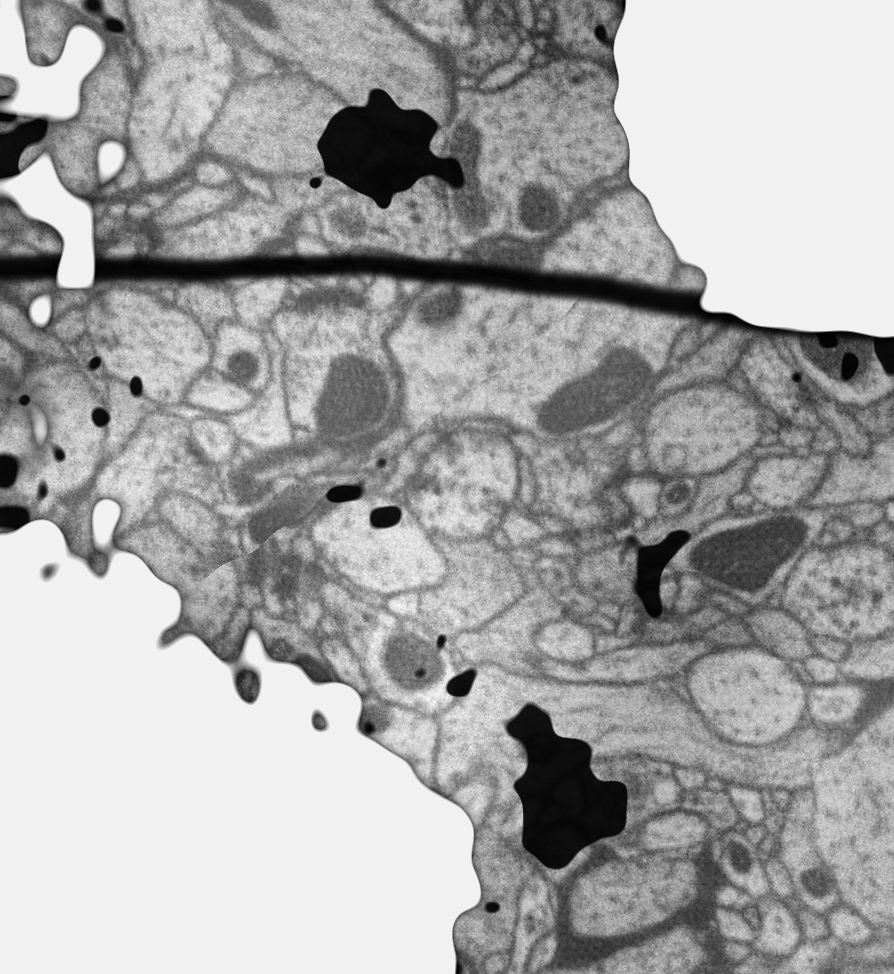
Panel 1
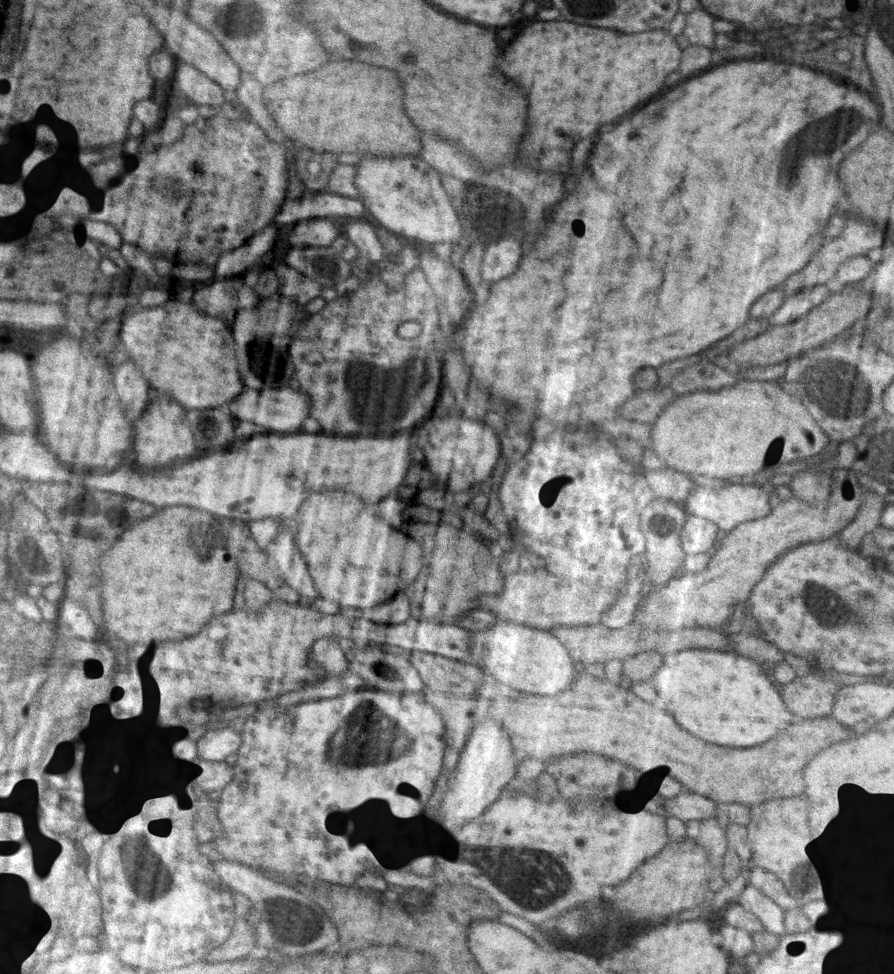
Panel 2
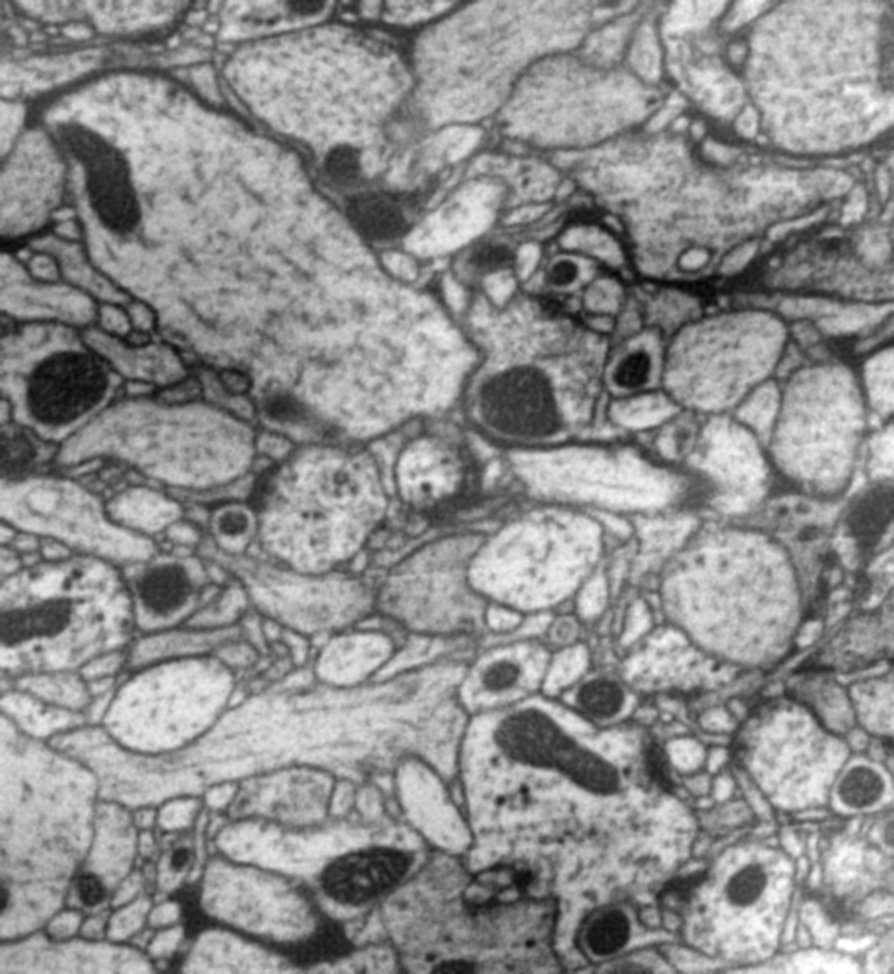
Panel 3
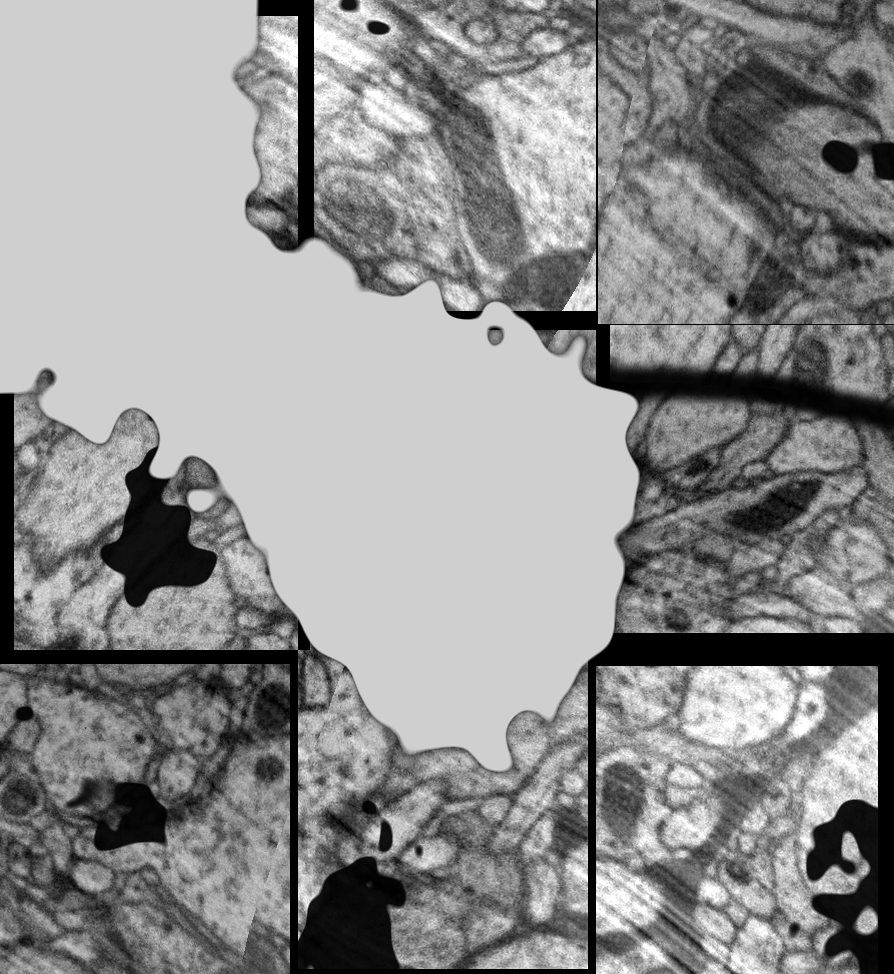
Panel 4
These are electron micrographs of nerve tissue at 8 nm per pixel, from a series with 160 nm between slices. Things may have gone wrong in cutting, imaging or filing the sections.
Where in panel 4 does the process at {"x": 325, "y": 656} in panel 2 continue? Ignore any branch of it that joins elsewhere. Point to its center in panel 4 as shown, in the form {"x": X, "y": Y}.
{"x": 317, "y": 690}

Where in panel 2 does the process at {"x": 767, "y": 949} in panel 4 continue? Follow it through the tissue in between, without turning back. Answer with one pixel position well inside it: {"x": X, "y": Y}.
{"x": 772, "y": 917}

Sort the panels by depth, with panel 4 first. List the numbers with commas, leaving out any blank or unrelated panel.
4, 1, 3, 2

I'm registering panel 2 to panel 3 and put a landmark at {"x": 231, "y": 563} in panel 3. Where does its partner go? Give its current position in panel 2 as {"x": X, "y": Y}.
{"x": 662, "y": 563}

